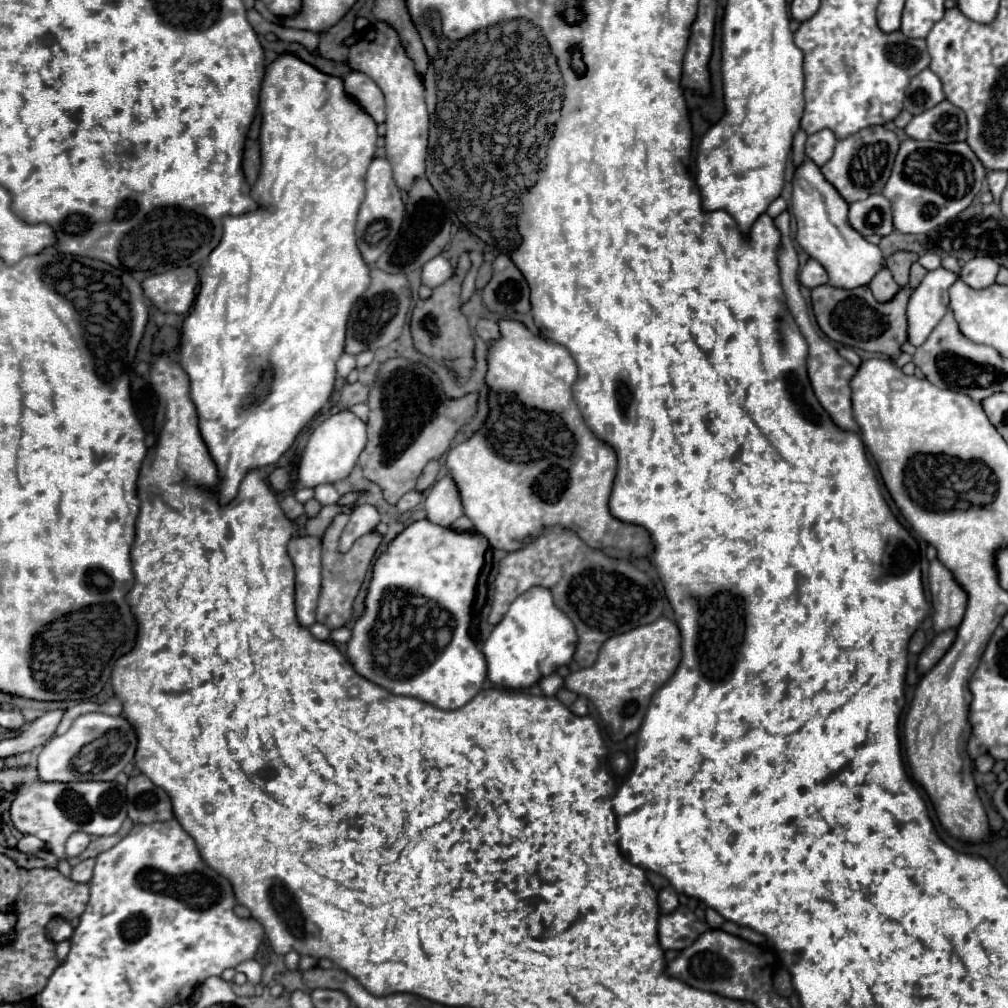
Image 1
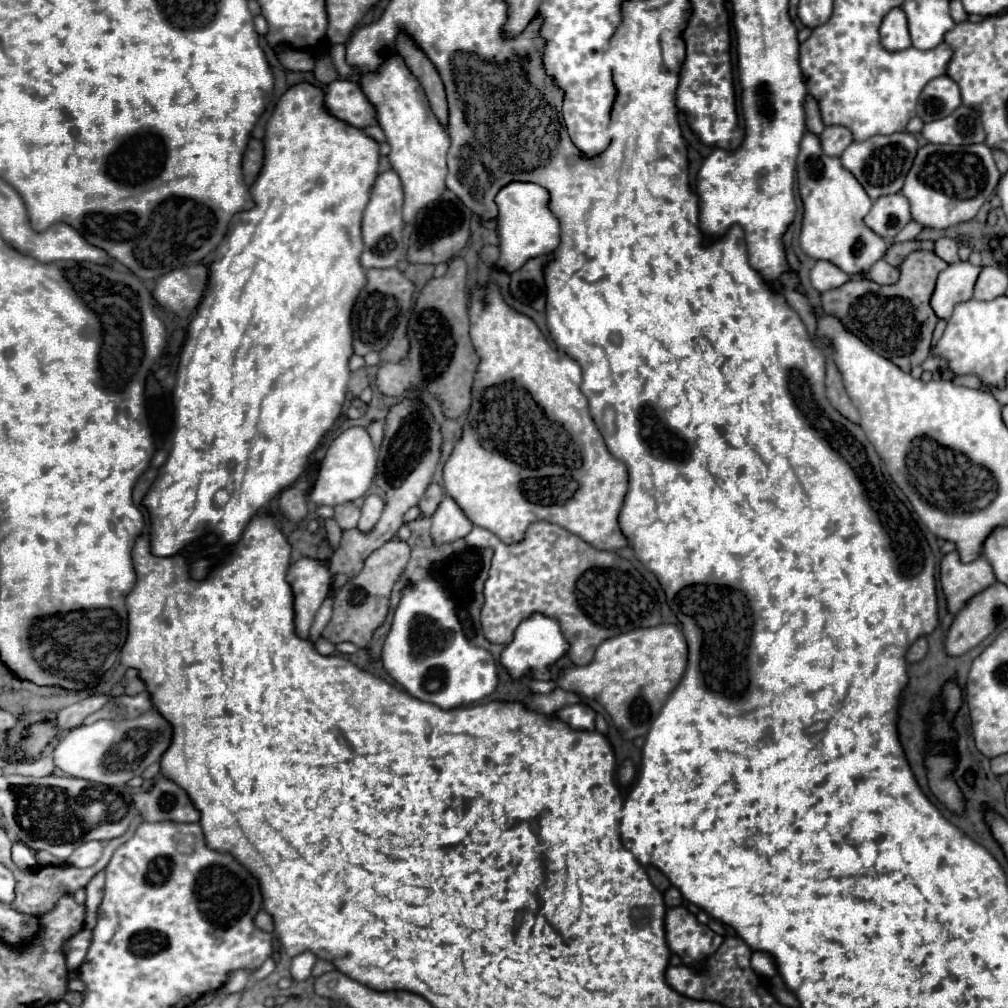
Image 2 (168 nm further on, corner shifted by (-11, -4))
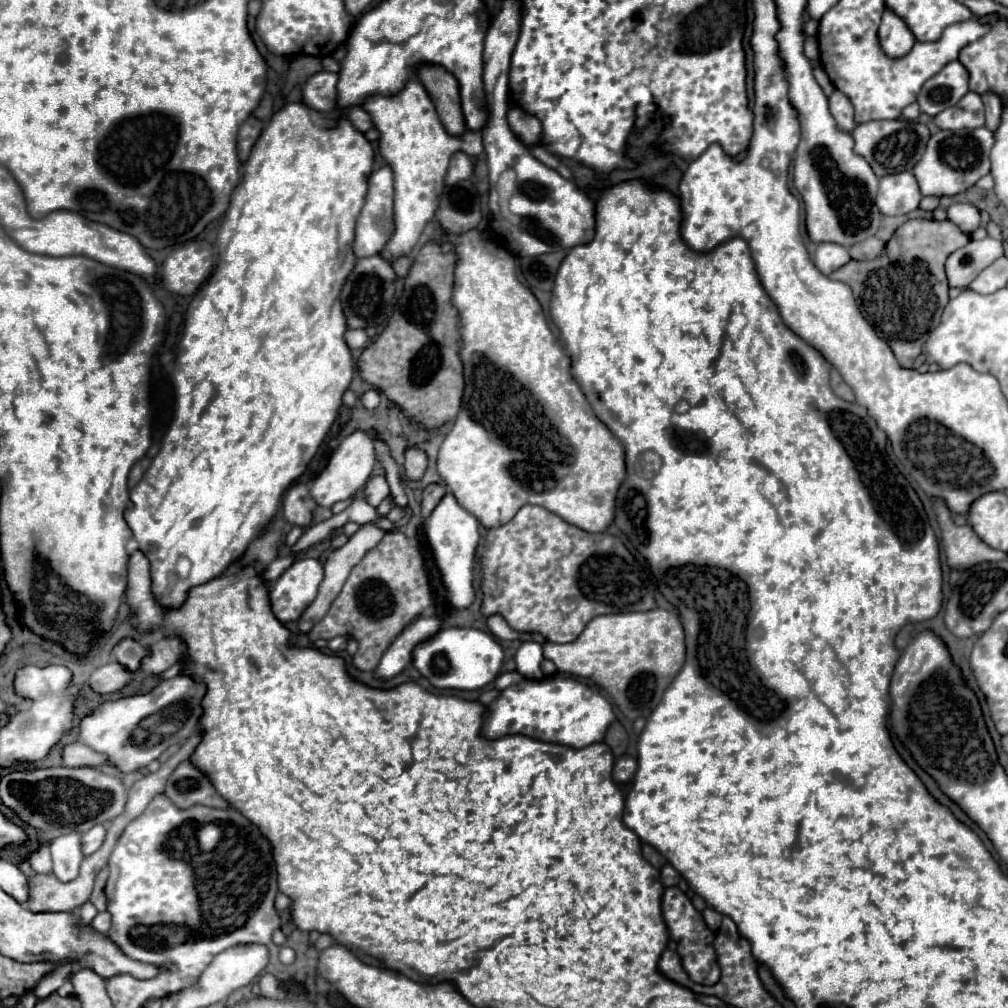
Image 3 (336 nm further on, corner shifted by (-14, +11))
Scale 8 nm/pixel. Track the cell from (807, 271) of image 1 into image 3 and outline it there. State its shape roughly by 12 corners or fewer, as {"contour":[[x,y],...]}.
{"contour":[[819,243],[815,267],[829,275],[851,261],[847,247]]}

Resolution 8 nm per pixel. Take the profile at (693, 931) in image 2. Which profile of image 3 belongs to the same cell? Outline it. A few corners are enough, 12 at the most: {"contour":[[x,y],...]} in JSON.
{"contour":[[679,887],[661,909],[685,973],[719,981],[713,933]]}

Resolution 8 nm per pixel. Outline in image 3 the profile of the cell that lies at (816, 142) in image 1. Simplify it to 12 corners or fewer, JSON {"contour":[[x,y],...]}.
{"contour":[[835,89],[829,97],[829,111],[839,129],[855,129],[849,97]]}

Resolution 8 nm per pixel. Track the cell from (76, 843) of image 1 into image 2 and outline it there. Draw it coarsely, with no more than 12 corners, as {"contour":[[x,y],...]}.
{"contour":[[84,842],[68,864],[92,866],[102,854],[102,842]]}

